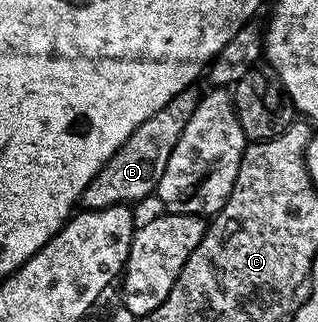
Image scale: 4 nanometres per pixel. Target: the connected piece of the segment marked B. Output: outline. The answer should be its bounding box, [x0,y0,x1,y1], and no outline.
[81,88,200,210]

